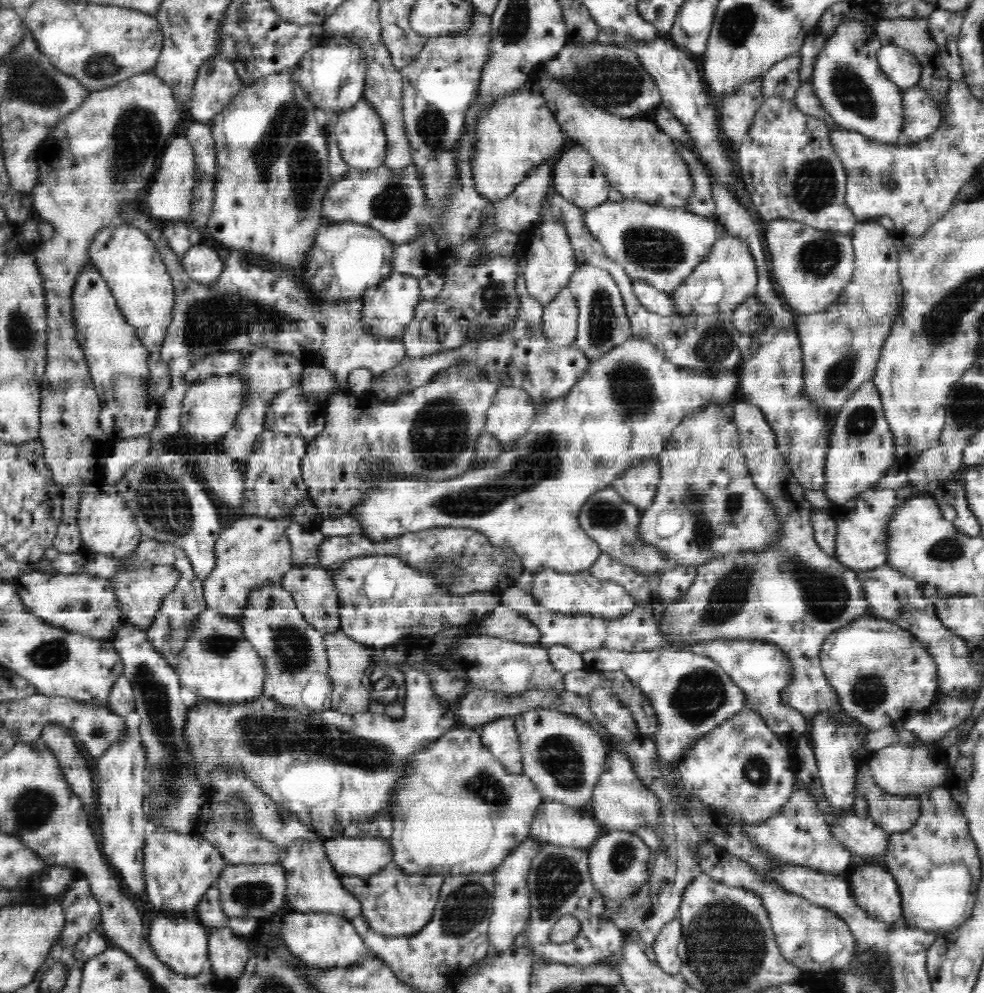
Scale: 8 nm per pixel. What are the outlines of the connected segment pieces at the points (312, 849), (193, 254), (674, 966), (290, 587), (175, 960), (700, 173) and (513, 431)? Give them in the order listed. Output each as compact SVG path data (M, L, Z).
M294 841L284 853L281 866L285 869L287 884L287 903L292 911L328 912L352 920L362 912L362 905L354 895L348 892L330 863L322 841Z
M201 242L185 252L182 264L190 278L206 286L215 283L224 270L224 263L216 254L216 249Z
M677 916L664 926L662 932L656 937L652 948L656 955L657 966L670 975L680 972L681 962L677 953L677 946L683 935L683 925Z
M293 565L290 571L283 576L281 584L295 600L299 611L308 624L324 636L335 634L339 630L339 592L327 569L322 567L296 567Z
M156 916L149 925L148 942L160 962L176 975L194 977L208 966L208 928L196 920Z
M674 140L674 145L681 158L686 161L692 177L692 198L688 198L690 202L685 208L698 216L712 217L715 214L715 202L711 193L712 177L708 169L696 158L693 148L688 148L677 140Z
M500 387L488 410L485 432L495 436L504 450L510 449L515 441L527 434L538 409L522 388Z

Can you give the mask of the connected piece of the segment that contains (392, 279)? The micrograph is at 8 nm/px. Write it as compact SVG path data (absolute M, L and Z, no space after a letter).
M394 271L388 278L364 292L364 296L361 297L364 303L361 314L364 315L364 323L368 325L368 331L372 335L387 339L401 339L406 326L414 320L414 310L422 299L418 281L419 279L414 276Z

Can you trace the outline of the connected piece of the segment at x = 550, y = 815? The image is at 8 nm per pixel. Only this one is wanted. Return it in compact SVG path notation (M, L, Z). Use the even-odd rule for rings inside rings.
M545 800L531 822L531 838L549 844L590 850L598 840L600 824L592 815L584 815L584 807L569 807L557 801Z

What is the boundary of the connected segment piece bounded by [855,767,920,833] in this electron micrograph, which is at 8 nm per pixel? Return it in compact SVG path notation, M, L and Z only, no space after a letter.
M859 768L855 776L855 787L858 794L868 802L868 815L884 829L884 833L910 831L920 814L918 794L906 796L889 795L882 790L868 768Z

